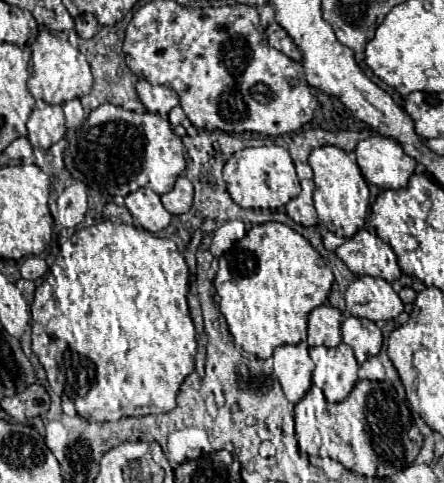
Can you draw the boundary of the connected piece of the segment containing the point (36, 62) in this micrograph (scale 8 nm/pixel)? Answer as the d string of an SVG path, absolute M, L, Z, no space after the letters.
M48 29L40 31L36 41L31 44L31 77L27 87L37 100L46 101L50 105L62 105L70 99L84 97L92 89L92 73L86 57L72 47L68 41L58 39Z

